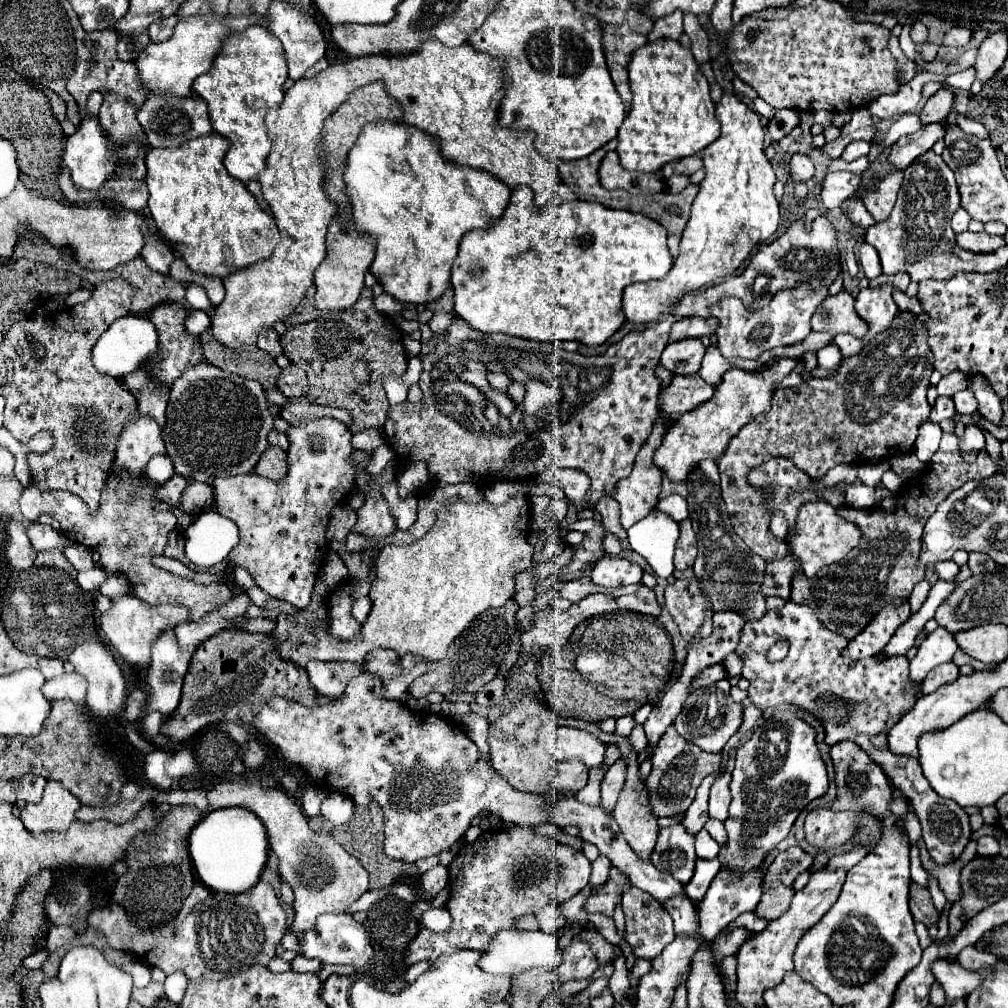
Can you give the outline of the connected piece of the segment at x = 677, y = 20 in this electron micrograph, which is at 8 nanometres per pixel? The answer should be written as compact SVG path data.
M674 11L666 17L660 17L654 21L652 31L648 33L648 41L658 41L658 39L678 39L682 35L682 13Z

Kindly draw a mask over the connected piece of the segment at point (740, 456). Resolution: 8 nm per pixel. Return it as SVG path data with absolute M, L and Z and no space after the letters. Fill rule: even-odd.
M898 313L898 317L892 321L892 327L876 335L876 339L868 347L864 347L860 355L842 361L838 373L832 379L814 377L808 383L802 383L794 389L778 389L772 395L770 411L760 415L760 419L748 423L748 427L744 427L744 431L740 431L740 435L732 439L728 451L718 459L722 499L726 503L726 511L730 515L734 531L742 537L742 541L748 545L752 553L760 555L766 563L782 559L788 553L788 543L784 543L784 539L776 539L770 533L770 511L766 511L764 507L764 491L752 487L748 481L748 473L754 467L760 467L762 463L776 457L786 457L808 477L822 479L828 473L828 469L836 467L838 463L860 465L864 461L890 457L890 453L912 451L912 445L918 435L918 425L924 423L930 415L926 391L934 367L932 351L926 343L926 333L928 331L924 323L918 321L912 313Z

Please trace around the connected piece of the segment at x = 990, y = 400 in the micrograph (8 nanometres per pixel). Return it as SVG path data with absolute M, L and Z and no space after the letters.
M980 375L980 377L972 377L970 379L970 385L968 389L976 395L978 403L980 403L980 415L990 421L992 425L1000 425L1002 423L1002 415L1004 415L1004 409L1002 409L1002 401L1000 397L992 391L990 383Z

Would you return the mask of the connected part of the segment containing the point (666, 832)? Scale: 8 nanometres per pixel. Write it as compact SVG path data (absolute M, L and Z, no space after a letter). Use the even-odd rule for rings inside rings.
M680 825L660 827L650 861L660 871L668 871L676 881L686 885L696 863L694 835L688 835Z

